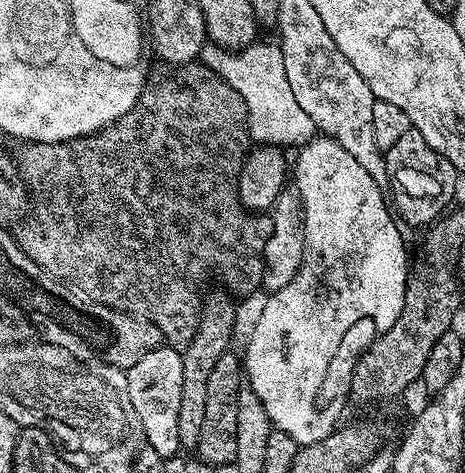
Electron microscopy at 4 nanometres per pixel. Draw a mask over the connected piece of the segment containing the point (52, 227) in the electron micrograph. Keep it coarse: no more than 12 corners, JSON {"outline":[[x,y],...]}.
{"outline":[[158,63],[100,135],[26,143],[18,246],[183,351],[262,289],[244,99]]}

